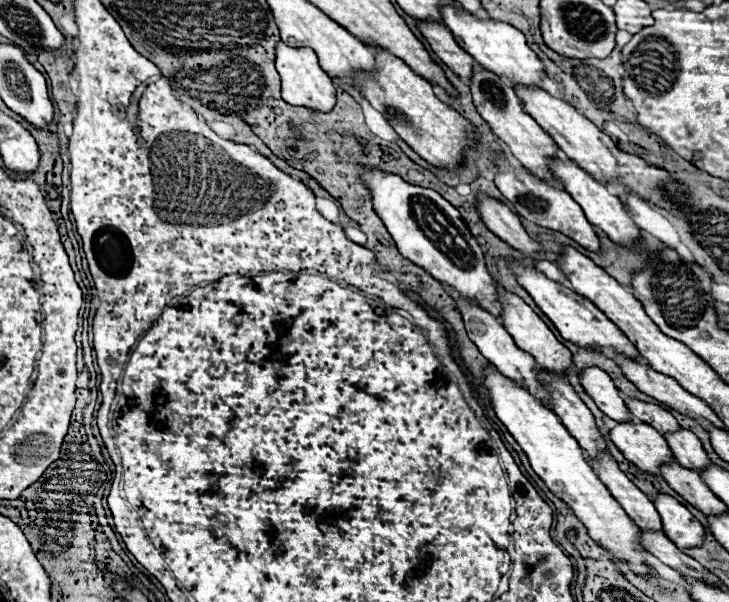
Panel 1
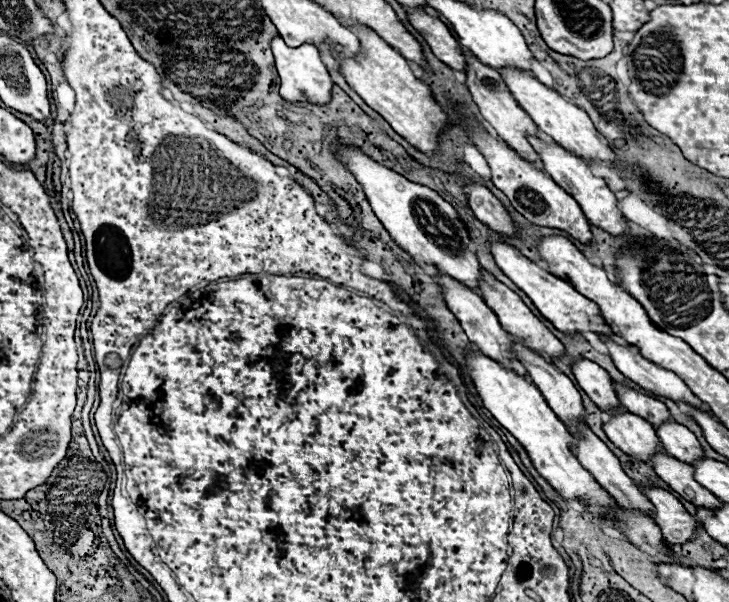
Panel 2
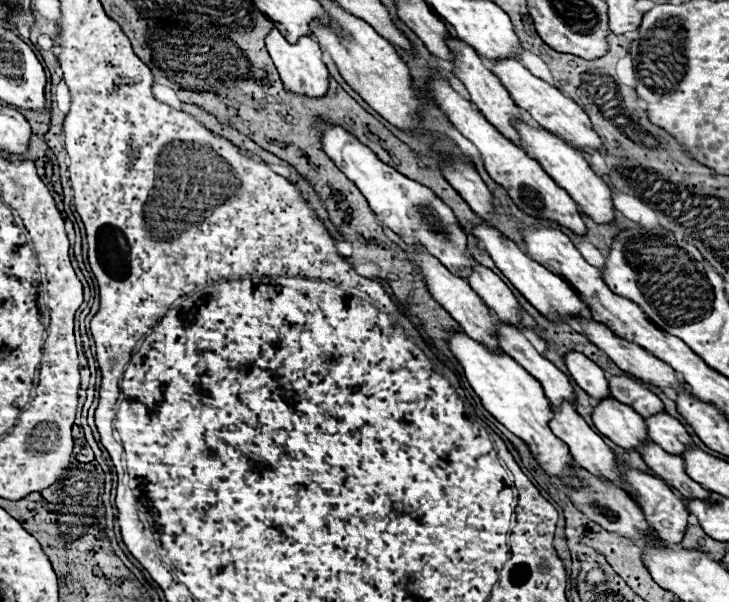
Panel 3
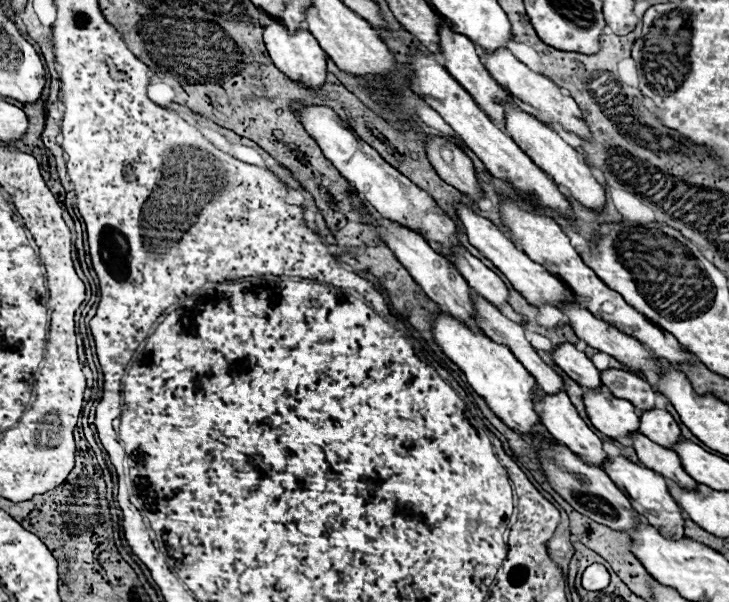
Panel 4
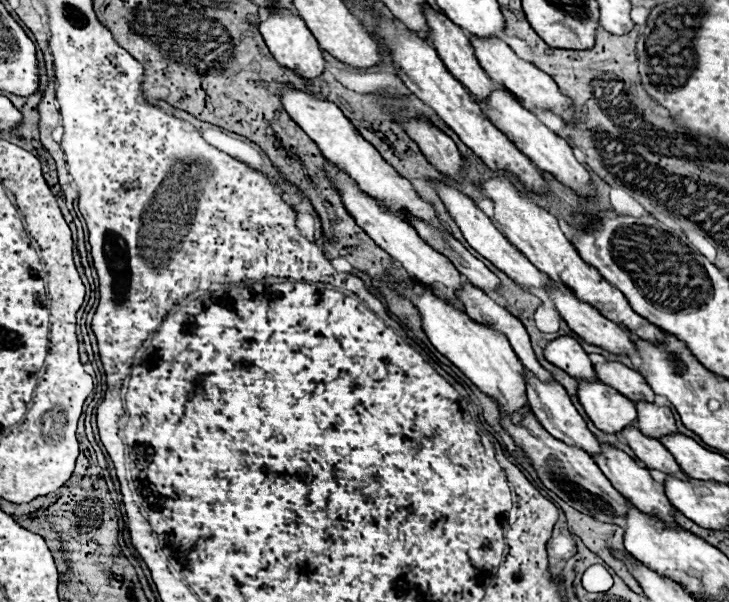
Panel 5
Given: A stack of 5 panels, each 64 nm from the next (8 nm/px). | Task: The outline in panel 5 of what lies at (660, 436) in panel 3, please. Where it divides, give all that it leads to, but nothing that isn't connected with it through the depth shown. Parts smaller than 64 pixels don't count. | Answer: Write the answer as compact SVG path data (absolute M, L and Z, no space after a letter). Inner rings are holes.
M636 402L638 408L638 428L652 436L652 438L660 438L664 434L672 434L676 432L676 424L674 424L674 414L668 406L656 406L654 402Z

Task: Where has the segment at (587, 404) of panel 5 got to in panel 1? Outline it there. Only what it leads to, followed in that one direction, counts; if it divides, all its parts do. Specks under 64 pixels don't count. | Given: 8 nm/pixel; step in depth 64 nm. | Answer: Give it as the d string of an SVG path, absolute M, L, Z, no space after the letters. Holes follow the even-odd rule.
M640 420L618 422L610 430L610 440L640 470L660 474L660 464L674 462L664 436Z

